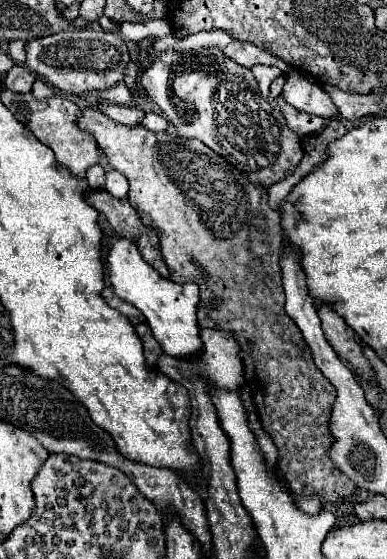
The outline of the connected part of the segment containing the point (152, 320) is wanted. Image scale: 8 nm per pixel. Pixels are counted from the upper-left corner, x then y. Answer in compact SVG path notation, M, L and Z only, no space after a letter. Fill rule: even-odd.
M119 237L119 239L115 239L115 241L111 243L109 255L107 255L107 271L109 271L109 281L111 281L113 289L115 289L115 293L117 293L123 301L135 305L135 307L145 315L147 325L151 327L153 335L157 337L157 341L161 343L161 347L165 349L167 355L187 357L187 355L199 351L201 341L199 341L199 327L197 327L197 315L195 315L195 313L197 313L195 305L199 303L199 285L195 285L195 283L177 285L177 283L161 277L161 275L137 253L137 247L135 247L135 245L131 243L131 239L127 239L127 237Z

